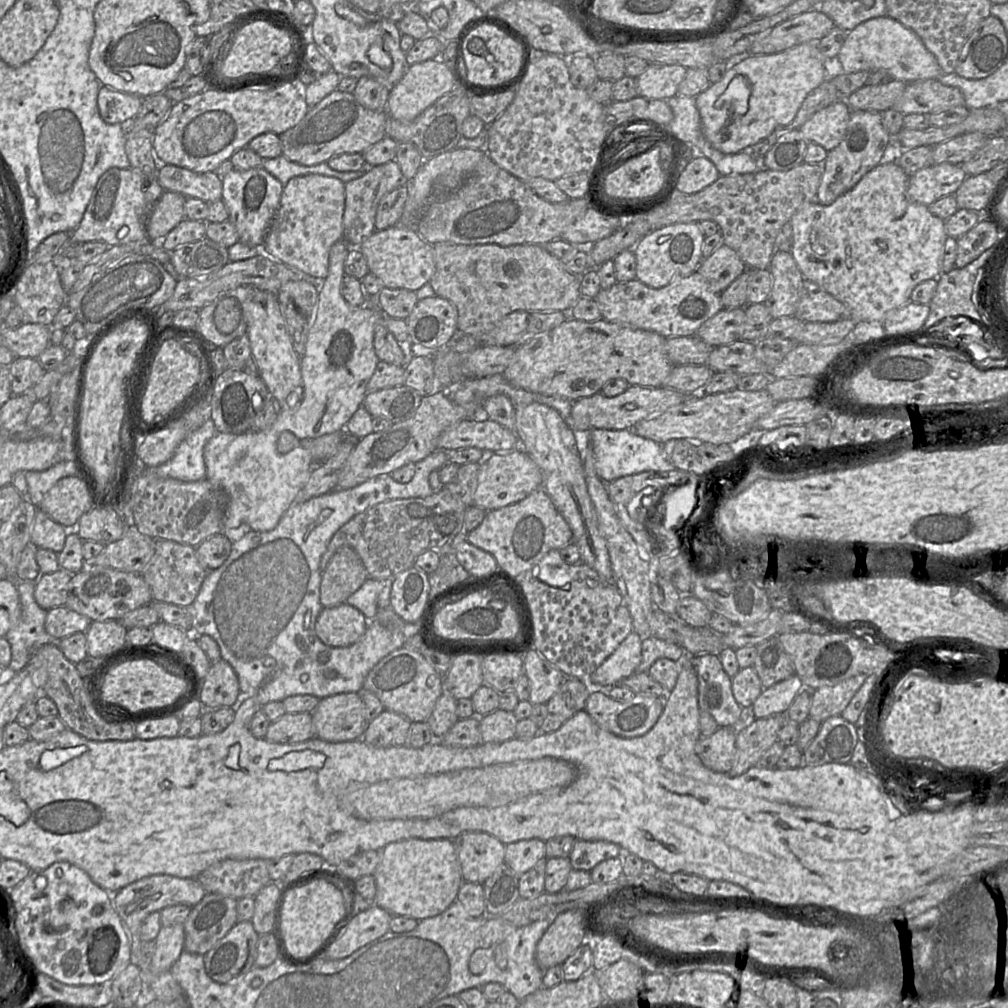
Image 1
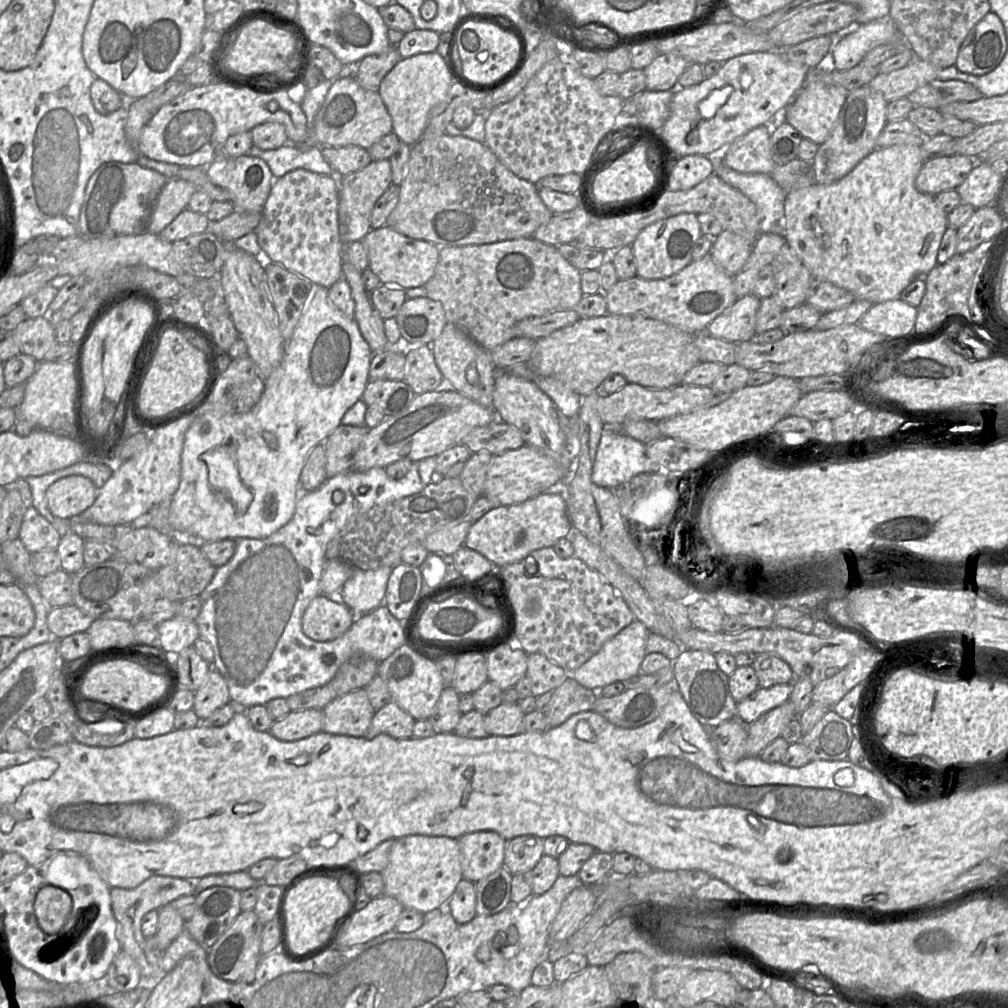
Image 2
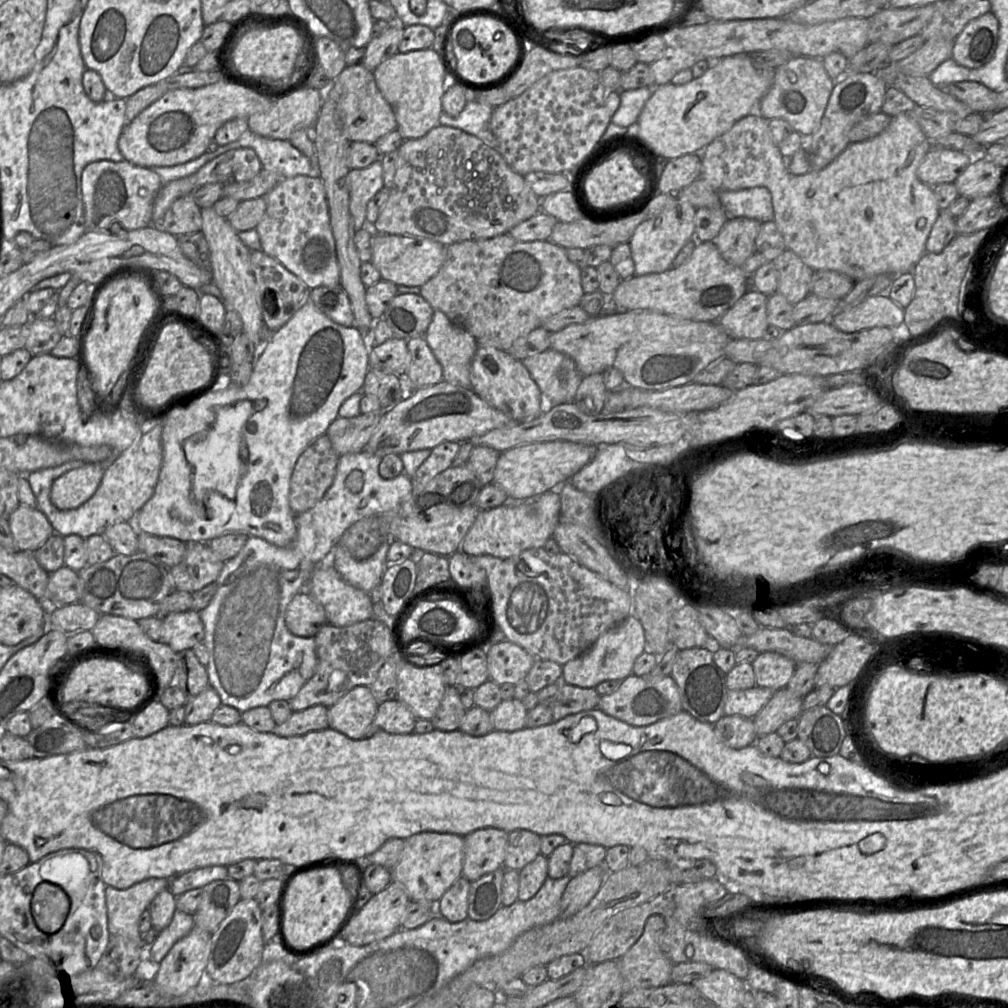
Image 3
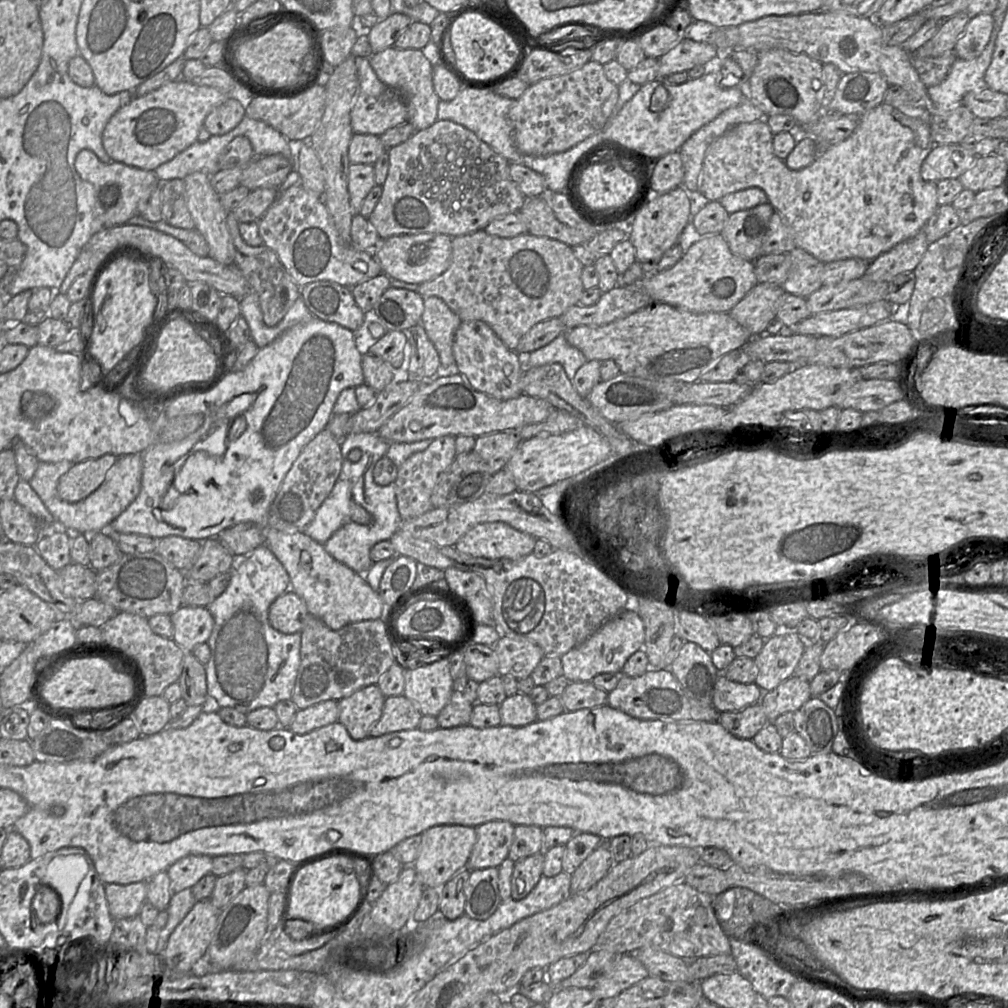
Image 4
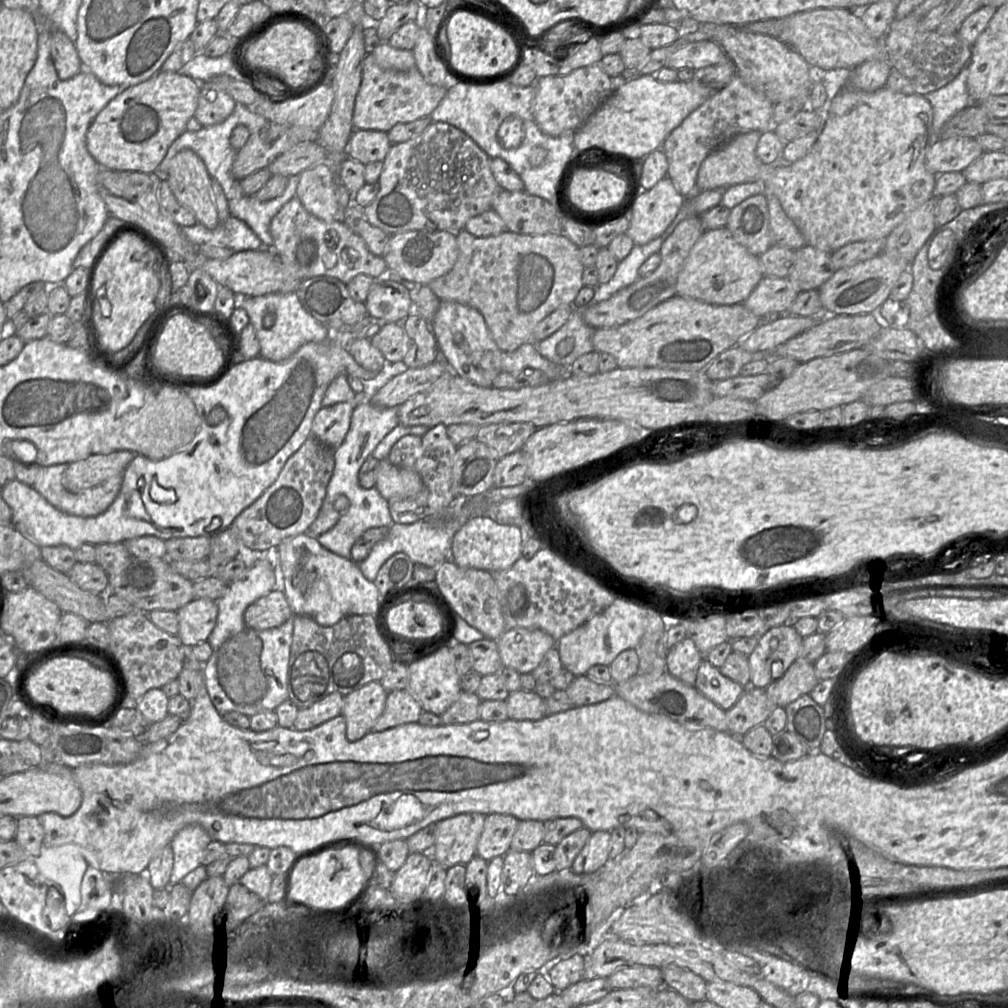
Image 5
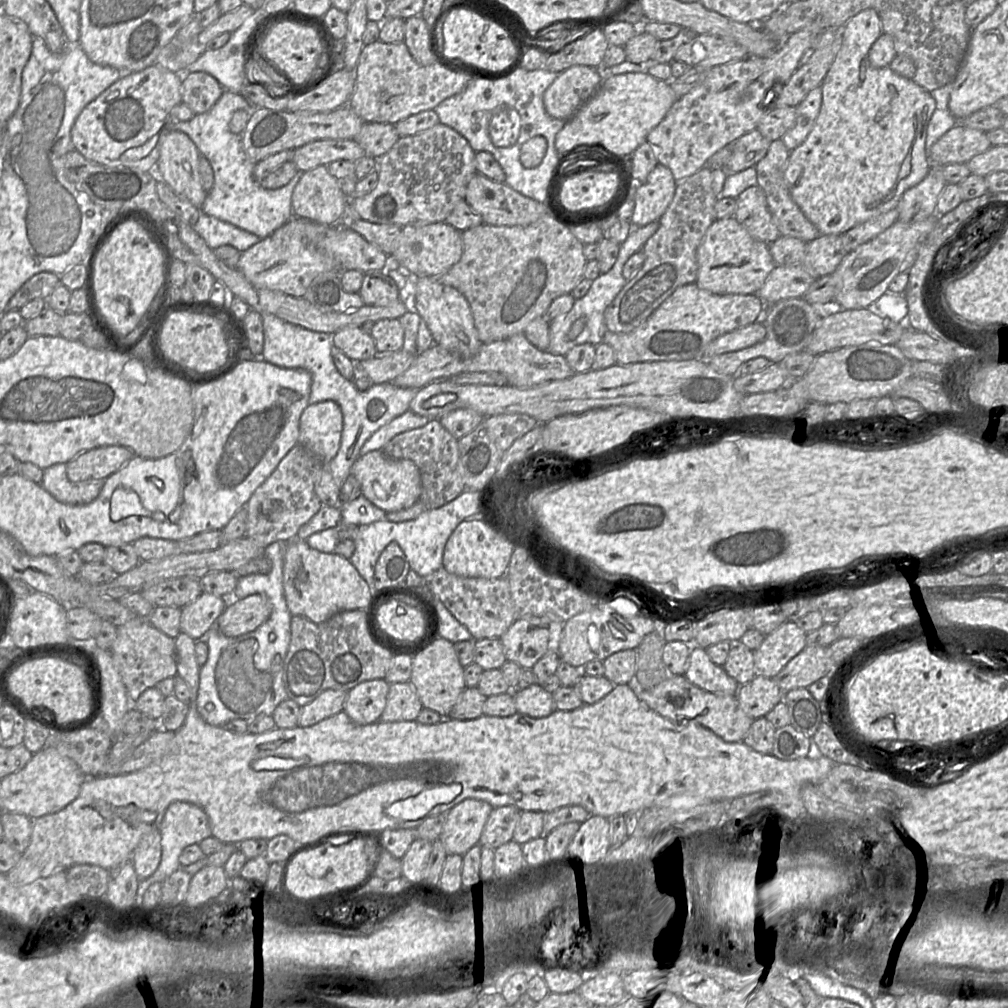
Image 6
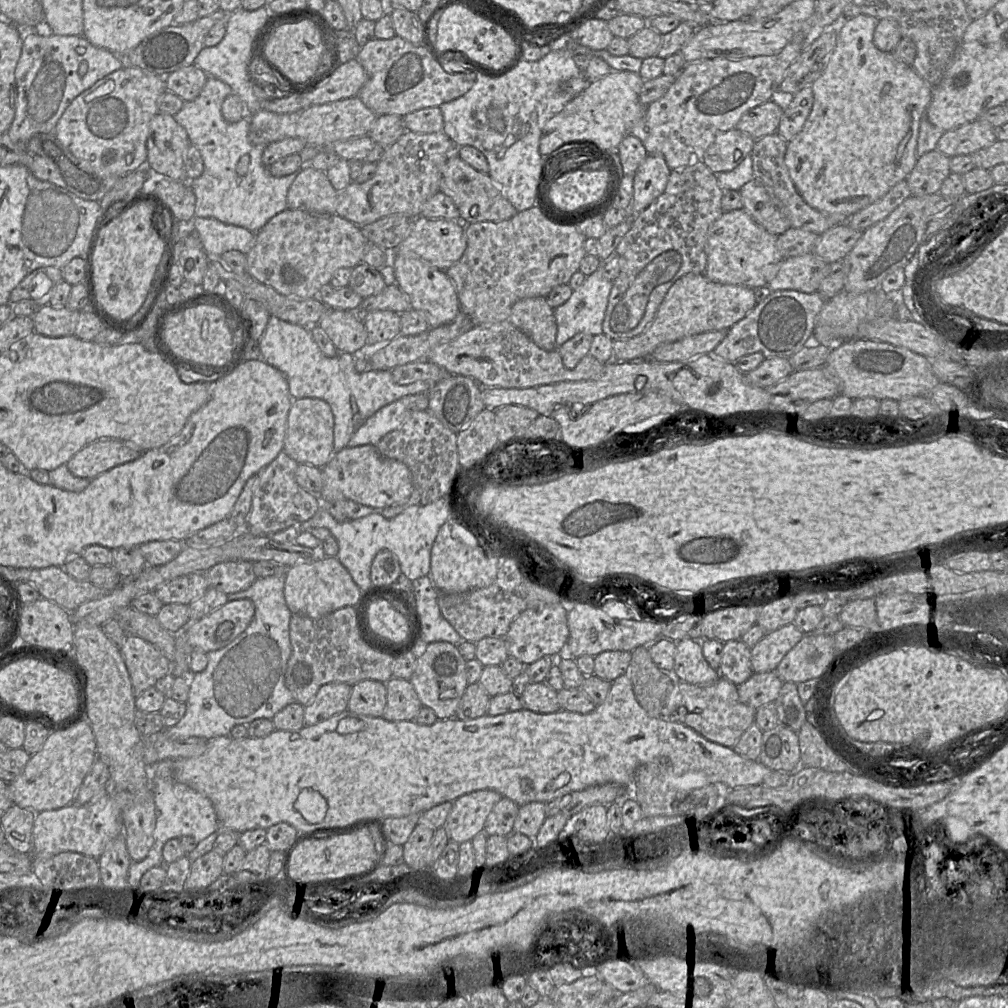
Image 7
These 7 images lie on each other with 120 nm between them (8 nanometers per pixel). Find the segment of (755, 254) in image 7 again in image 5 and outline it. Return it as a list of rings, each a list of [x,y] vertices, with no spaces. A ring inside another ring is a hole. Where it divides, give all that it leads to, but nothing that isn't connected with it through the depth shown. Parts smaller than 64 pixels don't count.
[[[725,226],[701,234],[679,272],[676,293],[709,304],[733,305],[743,303],[763,277],[759,256],[740,245]]]

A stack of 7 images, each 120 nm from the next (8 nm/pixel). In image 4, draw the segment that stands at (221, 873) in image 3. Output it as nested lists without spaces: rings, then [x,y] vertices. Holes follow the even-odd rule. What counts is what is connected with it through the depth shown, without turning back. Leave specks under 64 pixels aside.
[[[188,855],[167,869],[172,896],[186,888],[192,888],[203,876],[211,873],[212,858],[207,855]]]

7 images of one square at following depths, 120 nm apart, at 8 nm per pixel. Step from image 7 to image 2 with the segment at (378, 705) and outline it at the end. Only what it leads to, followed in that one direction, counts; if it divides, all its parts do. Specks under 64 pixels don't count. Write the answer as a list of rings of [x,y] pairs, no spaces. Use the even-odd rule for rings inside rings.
[[[365,688],[351,691],[323,709],[323,731],[332,735],[364,737],[375,712]]]

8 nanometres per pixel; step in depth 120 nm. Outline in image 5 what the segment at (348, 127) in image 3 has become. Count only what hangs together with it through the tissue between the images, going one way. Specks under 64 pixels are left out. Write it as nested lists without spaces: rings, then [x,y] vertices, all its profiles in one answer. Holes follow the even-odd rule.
[[[372,53],[363,61],[362,78],[353,110],[354,129],[371,129],[388,132],[397,123],[407,123],[430,116],[444,98],[448,86],[428,83],[417,68],[408,71],[381,68]]]

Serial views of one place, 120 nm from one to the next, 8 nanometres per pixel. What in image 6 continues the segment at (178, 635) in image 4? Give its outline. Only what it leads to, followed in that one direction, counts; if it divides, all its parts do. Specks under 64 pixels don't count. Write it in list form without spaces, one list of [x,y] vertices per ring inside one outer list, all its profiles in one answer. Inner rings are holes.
[[[202,593],[193,603],[183,607],[181,609],[180,632],[187,634],[195,641],[203,640],[226,608],[226,598]]]

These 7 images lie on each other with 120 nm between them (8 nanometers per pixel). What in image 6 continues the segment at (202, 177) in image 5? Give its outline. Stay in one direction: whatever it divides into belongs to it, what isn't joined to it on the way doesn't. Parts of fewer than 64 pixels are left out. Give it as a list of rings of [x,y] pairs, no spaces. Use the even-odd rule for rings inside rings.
[[[168,126],[160,133],[160,152],[156,162],[161,179],[182,200],[188,201],[201,209],[207,193],[202,186],[199,173],[200,152],[188,135],[177,130],[168,130]]]

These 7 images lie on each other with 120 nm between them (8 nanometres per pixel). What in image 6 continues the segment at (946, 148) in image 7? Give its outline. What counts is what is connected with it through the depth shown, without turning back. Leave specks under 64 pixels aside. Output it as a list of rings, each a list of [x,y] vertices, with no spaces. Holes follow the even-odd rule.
[[[957,123],[941,136],[929,150],[932,165],[967,163],[991,147],[986,132]]]

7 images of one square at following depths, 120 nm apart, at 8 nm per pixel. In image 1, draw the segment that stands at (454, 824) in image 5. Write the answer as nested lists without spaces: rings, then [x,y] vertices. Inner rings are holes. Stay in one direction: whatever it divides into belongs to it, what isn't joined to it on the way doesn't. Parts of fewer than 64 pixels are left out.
[[[449,839],[397,841],[380,850],[380,862],[373,873],[377,894],[373,904],[393,916],[417,921],[443,913],[456,900],[463,884],[455,842]]]

